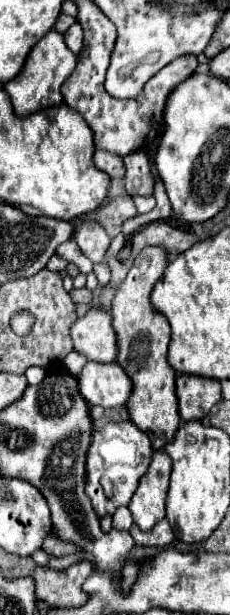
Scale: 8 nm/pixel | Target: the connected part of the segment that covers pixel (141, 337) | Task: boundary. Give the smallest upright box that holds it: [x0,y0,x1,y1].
[112,247,182,449]

